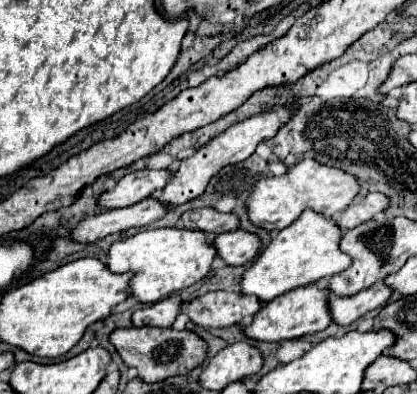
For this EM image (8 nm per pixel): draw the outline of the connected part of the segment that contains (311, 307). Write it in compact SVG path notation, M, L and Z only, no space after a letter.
M316 282L310 286L300 286L298 290L290 290L274 298L272 302L266 302L262 310L254 316L252 324L246 326L244 332L246 336L260 340L260 342L282 342L288 338L298 338L298 336L320 332L328 328L328 324L332 322L328 298L330 298L330 288L318 288Z

